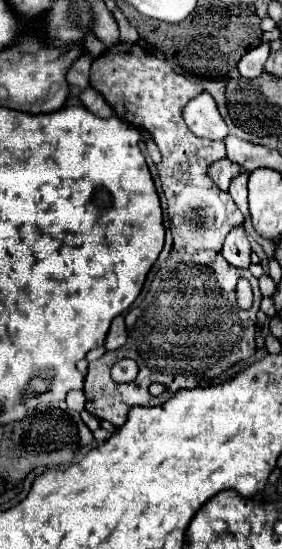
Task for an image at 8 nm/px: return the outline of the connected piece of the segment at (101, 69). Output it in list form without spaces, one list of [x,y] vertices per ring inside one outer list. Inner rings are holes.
[[[122,42],[92,62],[90,82],[120,120],[146,130],[156,142],[162,154],[158,174],[168,200],[170,232],[174,238],[170,256],[162,262],[148,294],[126,312],[126,344],[106,352],[88,366],[84,382],[86,410],[100,420],[122,426],[132,406],[160,406],[174,396],[174,392],[196,388],[200,380],[212,380],[230,370],[236,362],[250,358],[256,352],[254,324],[262,294],[250,270],[234,268],[222,256],[226,234],[244,222],[232,196],[222,192],[206,174],[206,168],[214,160],[226,158],[226,146],[224,142],[194,136],[182,118],[184,106],[190,98],[202,94],[204,88],[172,70],[164,60],[142,46],[126,46]],[[238,278],[246,278],[252,284],[254,306],[250,310],[242,310],[236,304],[234,290]],[[122,358],[138,360],[140,370],[134,382],[118,384],[112,380],[110,368]],[[152,382],[164,382],[168,390],[154,398],[148,392]]]

